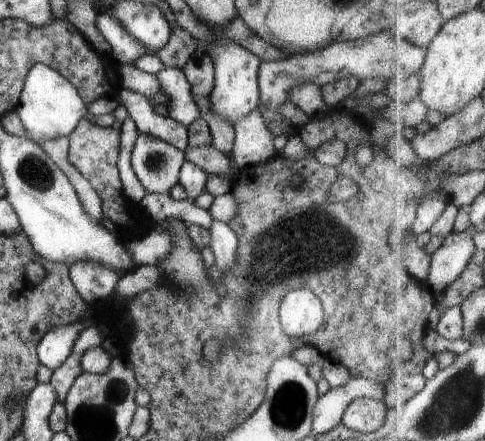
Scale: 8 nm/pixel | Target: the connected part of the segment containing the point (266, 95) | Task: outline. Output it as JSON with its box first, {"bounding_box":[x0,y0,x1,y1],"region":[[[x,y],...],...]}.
{"bounding_box":[258,30,428,110],"region":[[[386,30],[378,32],[374,35],[359,37],[350,41],[334,41],[317,50],[305,51],[305,53],[295,52],[293,55],[285,55],[282,59],[268,62],[260,62],[258,66],[258,104],[267,110],[276,110],[288,100],[288,94],[291,89],[303,83],[315,83],[315,86],[321,88],[323,85],[329,84],[331,81],[352,76],[359,81],[372,79],[373,77],[381,77],[385,81],[389,79],[406,79],[413,74],[419,75],[428,49],[415,46],[408,40],[403,38],[395,39],[394,35],[390,35]]]}

